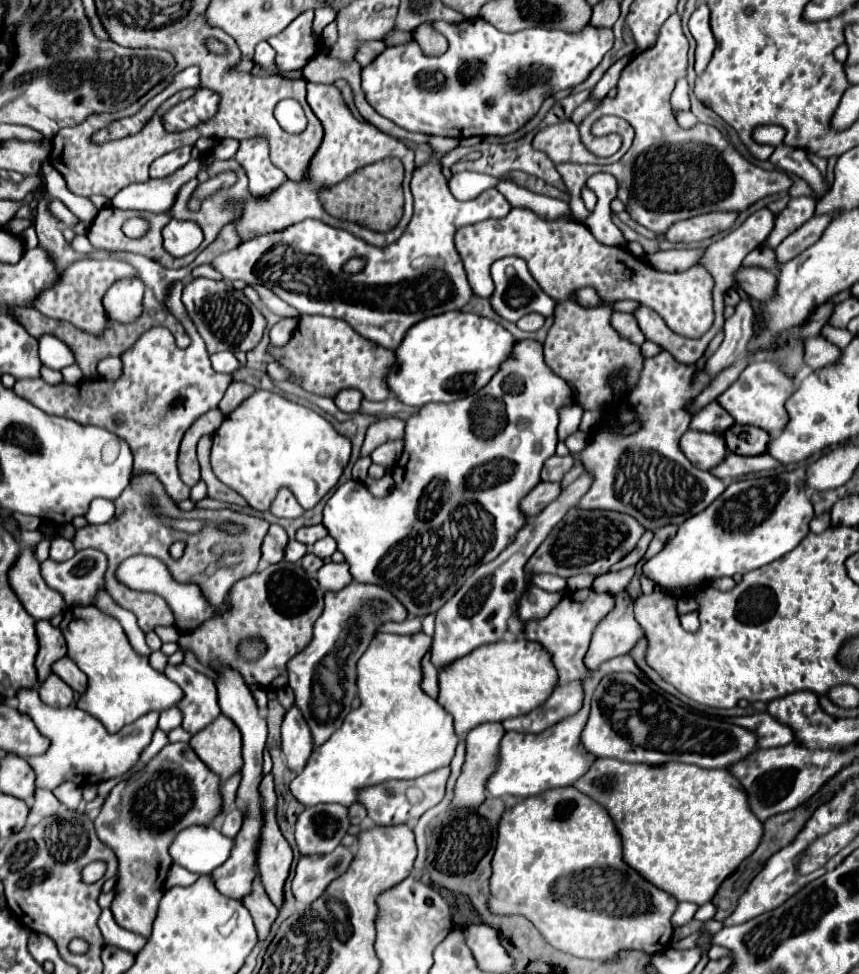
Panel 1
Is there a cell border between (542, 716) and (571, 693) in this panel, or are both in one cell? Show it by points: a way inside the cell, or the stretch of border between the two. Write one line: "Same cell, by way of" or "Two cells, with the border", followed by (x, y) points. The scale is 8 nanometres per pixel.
Same cell, by way of (554, 702)

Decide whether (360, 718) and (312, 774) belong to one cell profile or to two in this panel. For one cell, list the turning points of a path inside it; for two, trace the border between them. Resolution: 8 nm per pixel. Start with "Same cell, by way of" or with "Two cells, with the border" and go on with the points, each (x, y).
Same cell, by way of (366, 730), (314, 767)

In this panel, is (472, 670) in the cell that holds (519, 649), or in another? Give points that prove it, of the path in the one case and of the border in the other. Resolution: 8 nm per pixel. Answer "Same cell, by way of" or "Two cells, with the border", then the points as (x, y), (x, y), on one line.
Same cell, by way of (502, 656)

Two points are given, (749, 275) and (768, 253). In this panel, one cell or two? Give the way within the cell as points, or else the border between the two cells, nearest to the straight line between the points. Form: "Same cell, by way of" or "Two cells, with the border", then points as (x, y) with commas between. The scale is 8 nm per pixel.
Two cells, with the border (742, 265), (759, 266), (760, 268), (767, 268), (777, 273)

